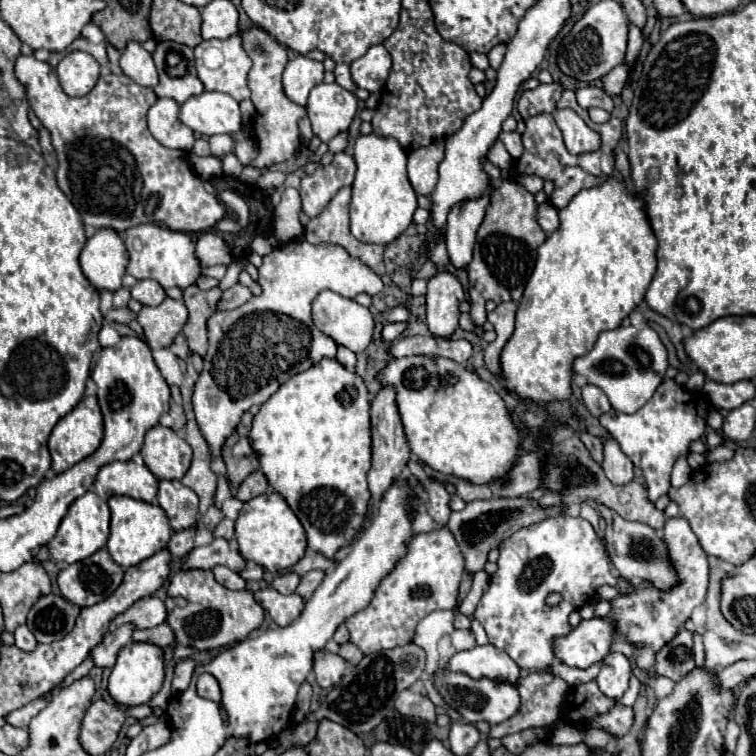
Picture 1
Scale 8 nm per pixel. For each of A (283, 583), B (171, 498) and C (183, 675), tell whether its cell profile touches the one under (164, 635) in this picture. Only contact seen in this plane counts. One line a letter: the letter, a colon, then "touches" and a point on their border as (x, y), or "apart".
A: apart
B: apart
C: apart

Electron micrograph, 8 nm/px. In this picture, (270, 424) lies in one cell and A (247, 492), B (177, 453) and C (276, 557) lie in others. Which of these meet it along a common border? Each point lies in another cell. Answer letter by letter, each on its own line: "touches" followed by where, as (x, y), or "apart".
A: touches (266, 478)
B: apart
C: touches (293, 512)

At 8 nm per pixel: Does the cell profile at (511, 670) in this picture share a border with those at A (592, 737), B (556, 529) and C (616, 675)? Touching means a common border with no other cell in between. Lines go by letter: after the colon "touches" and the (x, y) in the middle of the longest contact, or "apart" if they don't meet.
A: apart
B: touches (506, 654)
C: apart

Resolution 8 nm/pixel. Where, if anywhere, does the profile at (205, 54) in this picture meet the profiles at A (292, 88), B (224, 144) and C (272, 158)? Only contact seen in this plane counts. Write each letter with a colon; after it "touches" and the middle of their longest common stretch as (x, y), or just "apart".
A: apart
B: apart
C: touches (251, 64)

